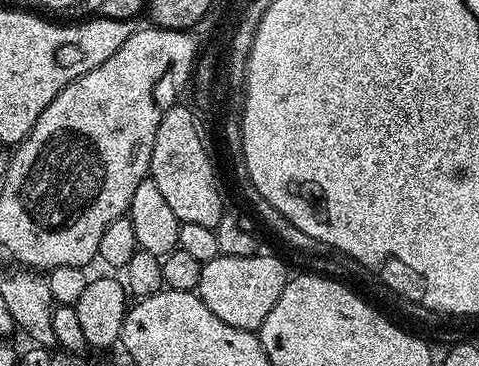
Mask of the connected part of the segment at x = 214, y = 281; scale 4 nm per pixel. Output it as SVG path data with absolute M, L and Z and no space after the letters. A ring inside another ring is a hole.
M259 251L252 257L220 255L202 266L196 292L208 311L224 319L228 327L257 331L261 329L264 319L268 319L268 311L276 307L276 299L280 299L280 291L284 291L287 280L285 263L265 251Z

